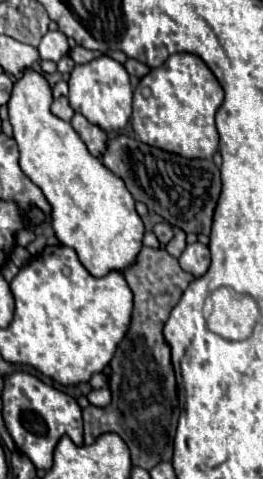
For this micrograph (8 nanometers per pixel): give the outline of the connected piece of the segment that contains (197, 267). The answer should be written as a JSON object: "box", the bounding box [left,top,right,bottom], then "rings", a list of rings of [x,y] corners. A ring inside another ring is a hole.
{"box":[178,241,210,277],"rings":[[[196,241],[184,249],[184,253],[180,255],[178,261],[186,273],[190,273],[194,277],[202,277],[210,267],[210,251],[206,245]]]}

